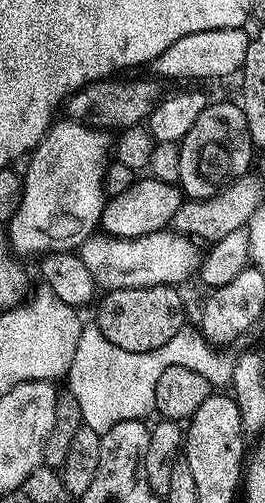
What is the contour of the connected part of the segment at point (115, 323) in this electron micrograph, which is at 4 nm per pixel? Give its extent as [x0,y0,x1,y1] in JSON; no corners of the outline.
[98,285,185,351]

